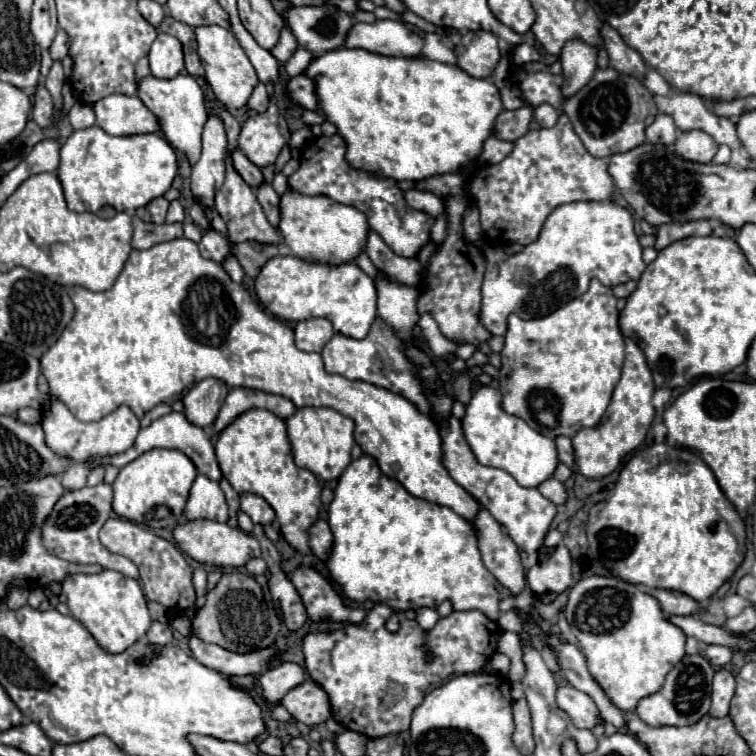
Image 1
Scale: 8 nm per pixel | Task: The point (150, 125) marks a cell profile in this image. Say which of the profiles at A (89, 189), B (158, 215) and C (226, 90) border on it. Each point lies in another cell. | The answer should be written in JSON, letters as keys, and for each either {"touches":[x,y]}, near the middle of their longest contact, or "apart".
{"A":{"touches":[124,135]},"B":"apart","C":"apart"}

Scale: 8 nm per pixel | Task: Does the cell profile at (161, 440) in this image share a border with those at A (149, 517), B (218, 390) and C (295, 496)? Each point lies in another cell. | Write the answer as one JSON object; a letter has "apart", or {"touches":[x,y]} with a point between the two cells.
{"A":{"touches":[165,448]},"B":{"touches":[193,423]},"C":{"touches":[216,458]}}

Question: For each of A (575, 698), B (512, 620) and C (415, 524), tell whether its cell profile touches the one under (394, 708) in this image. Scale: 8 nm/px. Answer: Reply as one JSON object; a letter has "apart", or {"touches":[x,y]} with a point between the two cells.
{"A":"apart","B":{"touches":[499,625]},"C":{"touches":[477,610]}}

